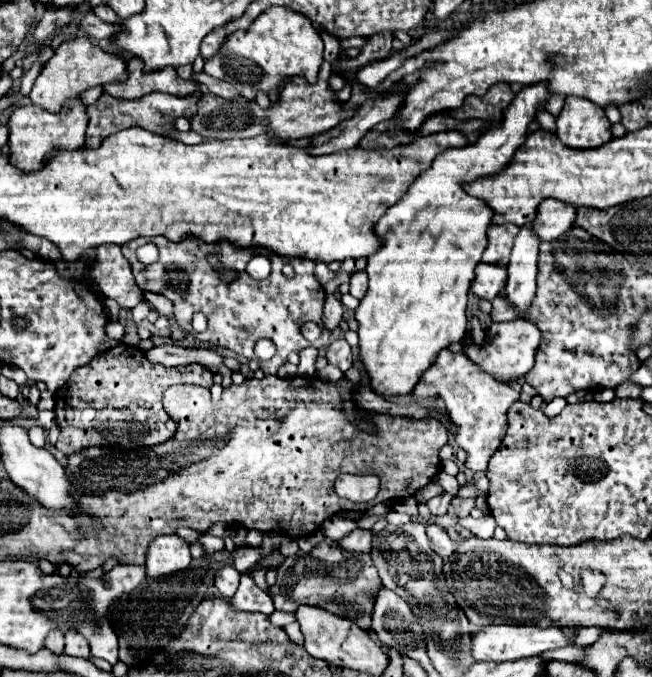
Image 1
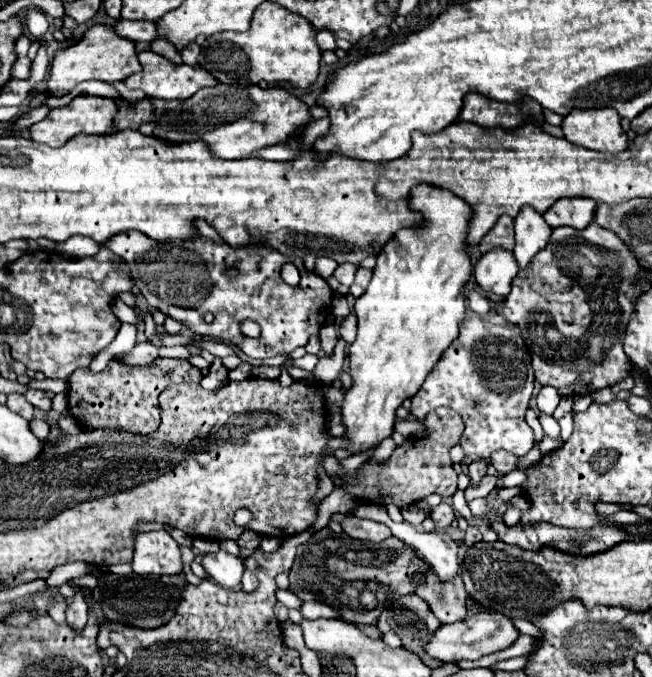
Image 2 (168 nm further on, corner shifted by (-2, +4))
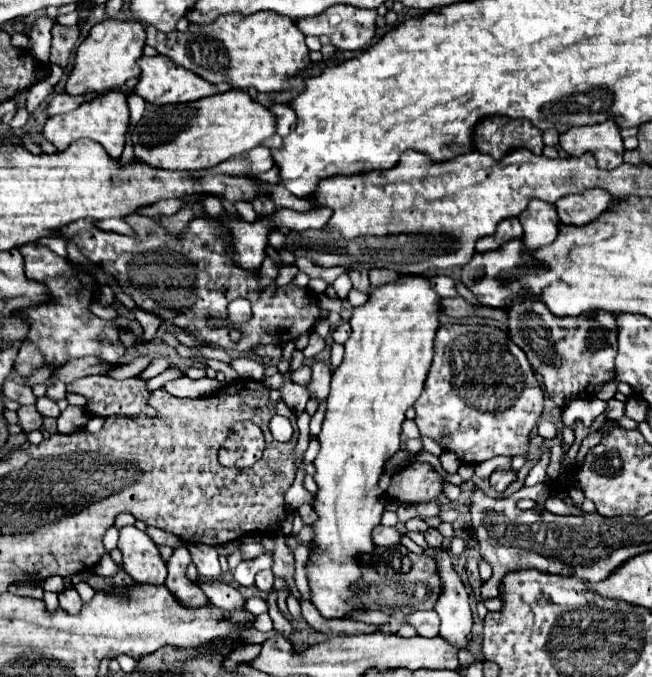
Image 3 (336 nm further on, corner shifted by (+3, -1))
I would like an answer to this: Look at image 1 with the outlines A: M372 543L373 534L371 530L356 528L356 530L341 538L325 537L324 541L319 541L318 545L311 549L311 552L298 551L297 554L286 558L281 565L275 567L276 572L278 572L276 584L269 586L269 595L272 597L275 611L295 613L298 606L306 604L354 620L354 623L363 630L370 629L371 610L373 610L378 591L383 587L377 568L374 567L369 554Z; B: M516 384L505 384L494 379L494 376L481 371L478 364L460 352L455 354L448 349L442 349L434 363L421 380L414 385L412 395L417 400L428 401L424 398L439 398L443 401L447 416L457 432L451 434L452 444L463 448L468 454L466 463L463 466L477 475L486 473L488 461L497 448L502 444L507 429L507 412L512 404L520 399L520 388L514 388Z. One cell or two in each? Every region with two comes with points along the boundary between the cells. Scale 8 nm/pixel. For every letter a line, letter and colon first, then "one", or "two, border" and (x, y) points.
A: two, border (336, 538), (335, 540), (343, 548), (350, 551), (368, 553)
B: one

